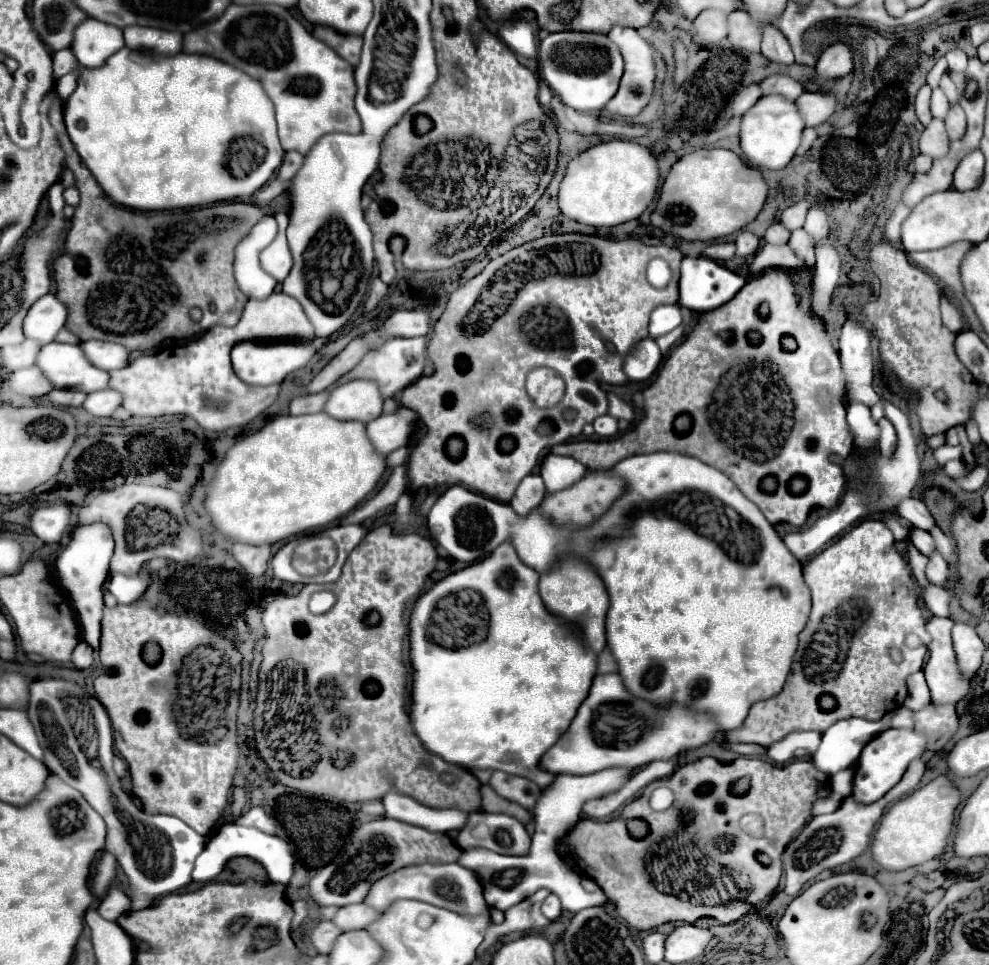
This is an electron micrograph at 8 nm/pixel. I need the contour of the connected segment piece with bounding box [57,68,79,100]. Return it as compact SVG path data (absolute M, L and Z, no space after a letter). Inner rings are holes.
M79 68L77 70L73 70L73 72L69 72L69 74L65 74L65 76L61 76L59 78L59 82L57 82L57 94L65 100L73 90L75 90L75 82L77 82L77 72L79 72Z

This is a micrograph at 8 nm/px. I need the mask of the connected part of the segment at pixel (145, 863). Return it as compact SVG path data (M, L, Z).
M43 678L31 684L27 712L41 748L47 750L43 752L45 766L65 780L65 784L77 788L89 806L93 806L105 820L107 850L121 864L133 890L131 910L147 908L149 900L171 894L173 890L189 884L193 862L205 848L207 838L175 816L139 812L139 806L133 804L129 794L121 788L119 776L113 772L113 730L101 702L87 696L73 682Z

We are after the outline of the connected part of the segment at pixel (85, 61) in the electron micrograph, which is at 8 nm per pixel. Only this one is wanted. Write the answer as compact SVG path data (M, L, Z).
M87 18L73 32L71 50L79 68L99 68L113 52L121 50L123 32L109 24Z

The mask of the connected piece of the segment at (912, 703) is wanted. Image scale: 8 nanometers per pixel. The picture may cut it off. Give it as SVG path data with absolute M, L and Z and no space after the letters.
M915 672L913 676L909 676L907 678L907 688L909 688L909 696L903 702L907 708L917 712L925 704L929 704L929 688L927 688L927 682L923 678L923 672Z

